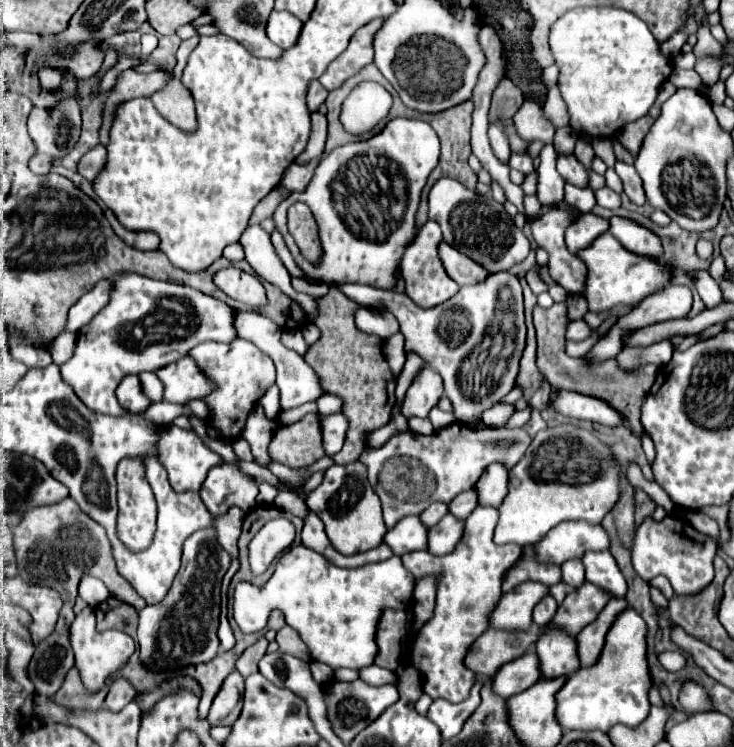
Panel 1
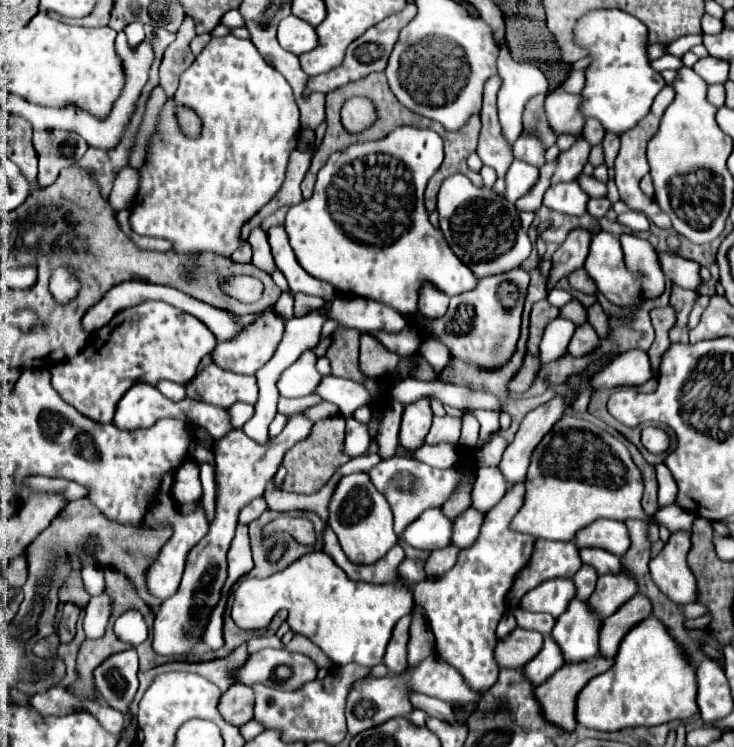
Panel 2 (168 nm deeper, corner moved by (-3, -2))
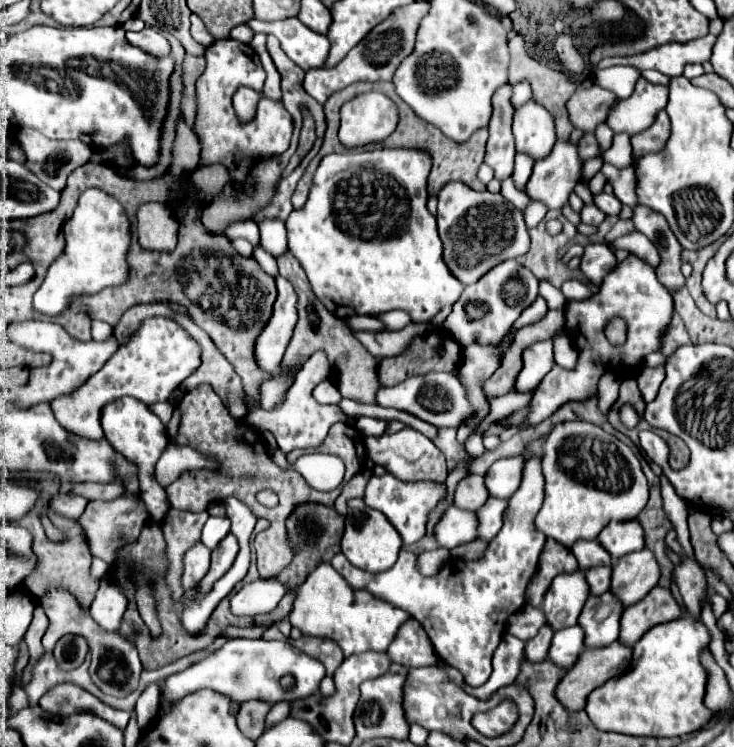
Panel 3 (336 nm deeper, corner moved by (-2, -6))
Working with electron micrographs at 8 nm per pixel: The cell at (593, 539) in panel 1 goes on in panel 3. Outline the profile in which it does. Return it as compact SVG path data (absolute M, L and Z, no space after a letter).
M635 519L633 521L623 521L623 523L611 521L599 533L597 541L611 553L613 559L619 559L619 557L623 557L627 553L633 553L633 551L641 551L645 547L643 529Z

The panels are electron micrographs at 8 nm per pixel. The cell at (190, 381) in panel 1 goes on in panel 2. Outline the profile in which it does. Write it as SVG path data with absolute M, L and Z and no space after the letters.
M210 365L210 369L190 379L186 393L194 401L206 401L218 407L230 407L238 401L254 405L258 401L256 377L224 371L218 365Z

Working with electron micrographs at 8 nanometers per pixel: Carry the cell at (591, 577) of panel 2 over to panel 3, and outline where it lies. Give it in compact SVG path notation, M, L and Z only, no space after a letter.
M593 567L585 571L585 579L589 585L591 595L601 595L609 591L609 579L611 579L611 567Z

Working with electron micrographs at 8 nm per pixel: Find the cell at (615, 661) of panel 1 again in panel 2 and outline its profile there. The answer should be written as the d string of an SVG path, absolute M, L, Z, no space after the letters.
M648 617L622 639L614 667L590 679L580 691L576 721L598 731L618 731L622 727L654 727L674 719L690 719L698 713L696 691L692 659L658 617Z

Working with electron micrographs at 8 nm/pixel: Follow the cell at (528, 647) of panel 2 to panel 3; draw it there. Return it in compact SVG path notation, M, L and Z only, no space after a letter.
M545 625L537 637L525 641L525 661L545 661L547 659L547 651L551 647L551 637L553 637L553 629L549 625Z

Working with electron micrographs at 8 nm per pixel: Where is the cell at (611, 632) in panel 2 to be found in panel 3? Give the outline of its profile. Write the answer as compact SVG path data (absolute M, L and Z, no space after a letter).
M653 587L647 597L637 601L635 605L629 605L623 611L619 641L631 647L653 625L667 623L677 617L681 617L681 607L673 599L671 591L663 587Z

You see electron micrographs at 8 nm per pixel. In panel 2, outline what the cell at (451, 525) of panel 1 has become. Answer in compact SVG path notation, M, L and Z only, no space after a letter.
M474 507L466 509L466 513L462 513L462 517L456 517L454 521L454 545L458 545L460 549L470 547L478 539L482 523L484 523L482 511Z

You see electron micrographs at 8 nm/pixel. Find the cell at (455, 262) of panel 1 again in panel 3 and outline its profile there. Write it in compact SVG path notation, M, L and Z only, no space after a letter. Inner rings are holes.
M413 147L327 155L321 161L307 203L301 209L293 209L285 225L289 233L289 251L305 269L313 293L329 313L345 319L403 309L413 323L429 323L445 305L453 305L461 297L465 285L449 273L449 267L443 261L443 245L435 217L427 211L429 171L429 151ZM333 215L339 215L339 243L335 245L329 241L331 233L325 231L325 221L331 221Z

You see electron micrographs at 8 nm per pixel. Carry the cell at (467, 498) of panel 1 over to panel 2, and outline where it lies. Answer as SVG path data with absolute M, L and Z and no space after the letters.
M480 467L476 471L472 507L482 509L486 513L504 497L506 489L506 479L502 477L502 471L498 467Z

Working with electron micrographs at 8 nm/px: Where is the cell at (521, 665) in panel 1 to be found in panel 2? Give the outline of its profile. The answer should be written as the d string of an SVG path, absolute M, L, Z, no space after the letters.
M546 637L542 651L530 663L526 663L524 673L526 673L526 677L530 677L530 681L534 685L540 685L548 677L552 677L554 671L562 667L562 663L564 663L564 657L562 657L560 647L556 645L556 641L552 637Z

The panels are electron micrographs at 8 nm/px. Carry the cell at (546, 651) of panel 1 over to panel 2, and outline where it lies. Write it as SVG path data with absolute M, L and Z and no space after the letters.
M574 599L570 609L556 621L552 629L554 641L560 645L564 659L588 661L598 655L602 617L590 609L586 601Z

